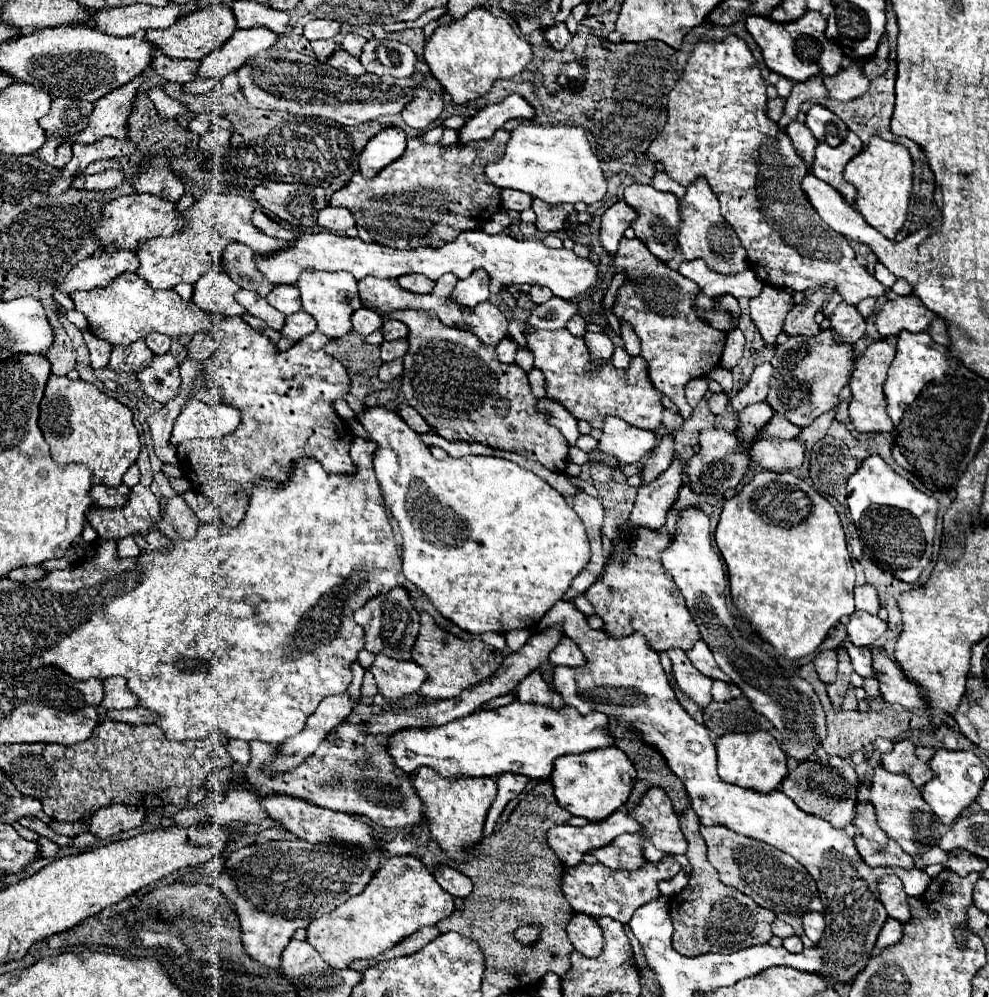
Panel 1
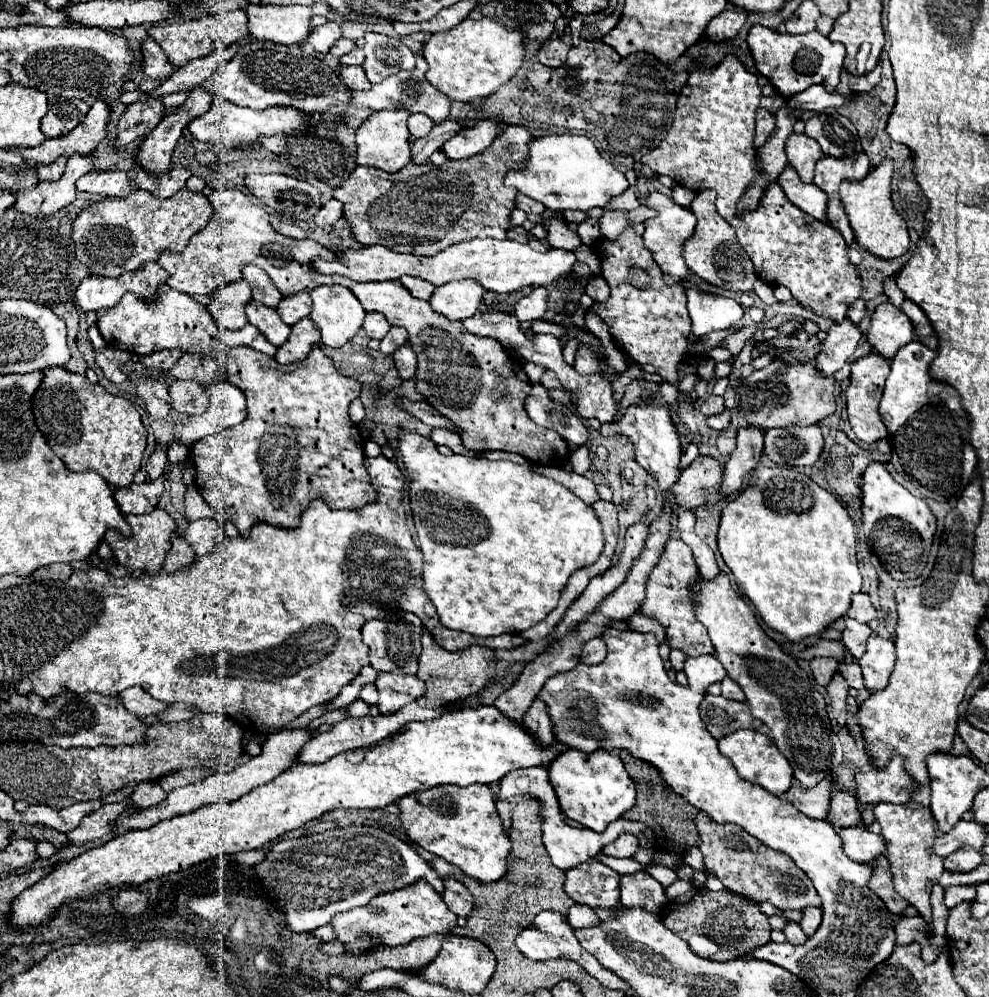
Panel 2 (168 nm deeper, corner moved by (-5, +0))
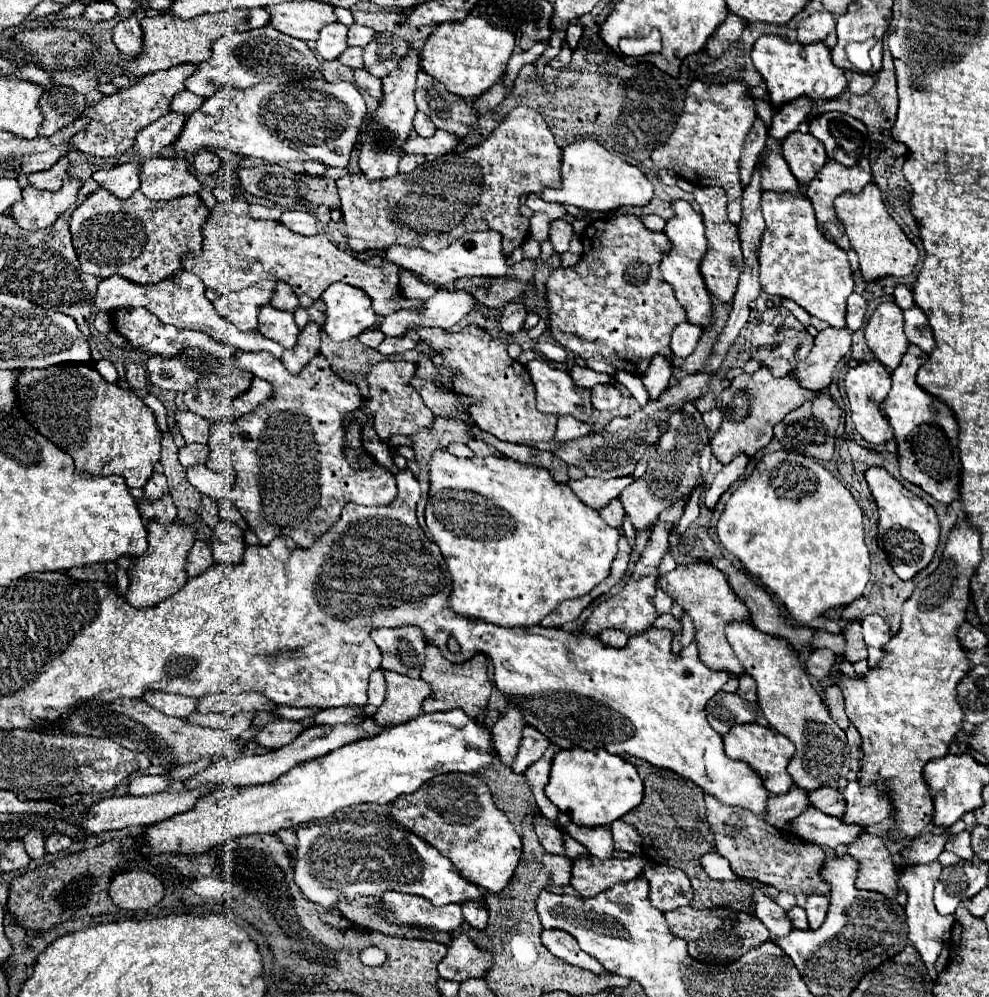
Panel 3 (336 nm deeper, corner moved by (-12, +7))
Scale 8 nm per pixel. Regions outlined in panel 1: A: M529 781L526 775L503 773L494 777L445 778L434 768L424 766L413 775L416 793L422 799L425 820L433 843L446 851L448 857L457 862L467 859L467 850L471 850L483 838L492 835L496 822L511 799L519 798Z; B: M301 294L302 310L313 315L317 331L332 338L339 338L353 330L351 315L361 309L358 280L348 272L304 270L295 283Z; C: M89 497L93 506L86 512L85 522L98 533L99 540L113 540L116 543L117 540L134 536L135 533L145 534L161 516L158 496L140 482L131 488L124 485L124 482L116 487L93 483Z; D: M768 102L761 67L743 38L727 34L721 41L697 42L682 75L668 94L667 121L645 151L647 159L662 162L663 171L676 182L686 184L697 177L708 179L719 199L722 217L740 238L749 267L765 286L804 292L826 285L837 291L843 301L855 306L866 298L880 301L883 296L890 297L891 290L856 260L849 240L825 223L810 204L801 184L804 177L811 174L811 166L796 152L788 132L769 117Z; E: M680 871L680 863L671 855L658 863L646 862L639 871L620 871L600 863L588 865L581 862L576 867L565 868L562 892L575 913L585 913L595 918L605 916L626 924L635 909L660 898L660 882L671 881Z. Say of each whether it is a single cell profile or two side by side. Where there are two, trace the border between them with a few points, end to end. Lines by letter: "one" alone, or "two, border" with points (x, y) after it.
A: two, border (496, 778), (497, 792), (485, 814), (482, 838)
B: one
C: two, border (131, 488), (127, 498), (120, 505), (110, 507), (93, 506)
D: one
E: one

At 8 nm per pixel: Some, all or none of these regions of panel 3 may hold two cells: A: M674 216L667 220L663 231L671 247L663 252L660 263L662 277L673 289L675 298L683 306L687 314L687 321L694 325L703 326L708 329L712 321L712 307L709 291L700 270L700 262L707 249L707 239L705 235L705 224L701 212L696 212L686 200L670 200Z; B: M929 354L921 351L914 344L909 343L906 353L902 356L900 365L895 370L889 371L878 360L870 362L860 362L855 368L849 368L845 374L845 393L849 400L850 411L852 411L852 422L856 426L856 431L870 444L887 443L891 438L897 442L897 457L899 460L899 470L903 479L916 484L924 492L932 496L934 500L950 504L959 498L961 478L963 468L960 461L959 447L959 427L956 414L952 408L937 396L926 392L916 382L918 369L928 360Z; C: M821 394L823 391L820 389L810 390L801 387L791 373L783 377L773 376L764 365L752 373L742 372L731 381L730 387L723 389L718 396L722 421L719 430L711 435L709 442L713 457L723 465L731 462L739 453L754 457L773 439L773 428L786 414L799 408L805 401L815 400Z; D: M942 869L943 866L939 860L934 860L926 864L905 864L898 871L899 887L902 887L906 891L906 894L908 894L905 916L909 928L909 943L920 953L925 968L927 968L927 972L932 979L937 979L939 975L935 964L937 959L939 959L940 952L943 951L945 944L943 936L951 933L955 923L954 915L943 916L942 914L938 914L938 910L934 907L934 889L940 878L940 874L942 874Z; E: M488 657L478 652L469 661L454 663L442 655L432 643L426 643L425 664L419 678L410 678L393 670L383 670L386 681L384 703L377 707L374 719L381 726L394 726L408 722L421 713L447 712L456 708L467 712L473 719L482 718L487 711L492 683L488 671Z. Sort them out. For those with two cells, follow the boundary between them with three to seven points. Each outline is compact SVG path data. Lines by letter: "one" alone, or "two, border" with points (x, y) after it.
A: one
B: two, border (891, 371), (890, 387), (879, 403), (879, 411), (892, 428), (894, 437)
C: one
D: one
E: two, border (419, 677), (427, 683), (430, 689), (429, 696), (421, 705), (423, 712)

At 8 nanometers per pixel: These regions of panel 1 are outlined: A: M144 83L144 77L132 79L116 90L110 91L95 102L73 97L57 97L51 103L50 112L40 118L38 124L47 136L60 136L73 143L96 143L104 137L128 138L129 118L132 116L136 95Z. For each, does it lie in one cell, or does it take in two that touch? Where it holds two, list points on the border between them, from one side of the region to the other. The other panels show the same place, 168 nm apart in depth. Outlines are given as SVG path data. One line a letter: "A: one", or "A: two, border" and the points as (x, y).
A: two, border (93, 102), (93, 109), (89, 115), (87, 125), (78, 133), (66, 138)

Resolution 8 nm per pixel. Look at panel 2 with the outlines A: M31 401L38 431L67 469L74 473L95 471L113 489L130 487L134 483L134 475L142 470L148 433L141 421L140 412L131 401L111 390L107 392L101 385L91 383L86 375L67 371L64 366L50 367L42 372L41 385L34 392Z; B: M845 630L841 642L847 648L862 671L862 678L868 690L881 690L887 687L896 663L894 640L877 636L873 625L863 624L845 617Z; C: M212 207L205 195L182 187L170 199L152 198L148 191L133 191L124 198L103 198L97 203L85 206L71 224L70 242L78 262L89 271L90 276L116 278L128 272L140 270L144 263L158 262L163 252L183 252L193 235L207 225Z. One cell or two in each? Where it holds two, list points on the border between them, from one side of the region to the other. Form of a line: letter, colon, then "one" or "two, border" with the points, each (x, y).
A: one
B: two, border (876, 635), (872, 634), (866, 639), (865, 650), (858, 659)
C: one

